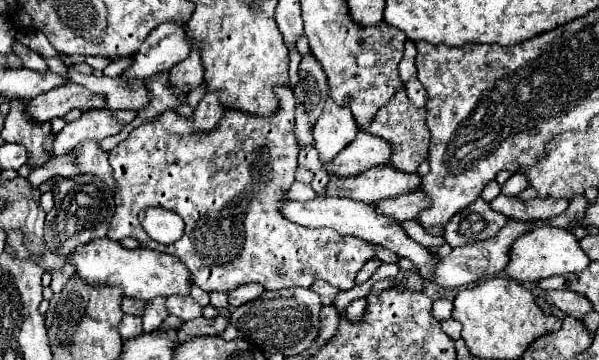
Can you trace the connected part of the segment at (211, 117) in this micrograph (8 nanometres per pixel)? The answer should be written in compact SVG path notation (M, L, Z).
M208 92L190 116L192 118L192 128L196 132L204 132L204 134L212 132L218 126L222 114L224 114L224 108L218 102L218 92Z

